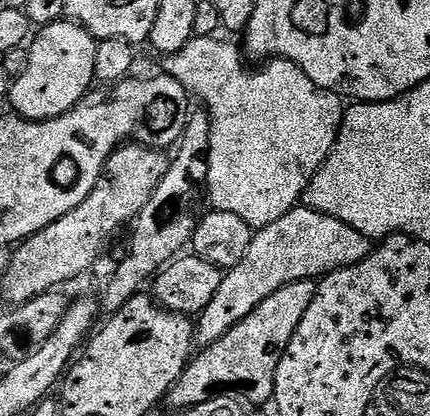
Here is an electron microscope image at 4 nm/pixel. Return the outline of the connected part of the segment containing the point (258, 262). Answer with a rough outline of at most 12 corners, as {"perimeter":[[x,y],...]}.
{"perimeter":[[308,205],[254,234],[196,320],[219,341],[271,293],[369,256]]}

